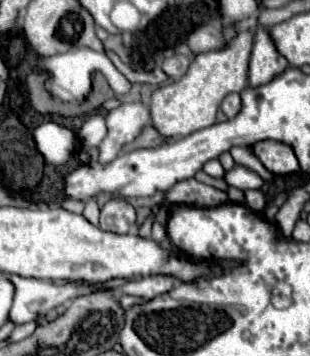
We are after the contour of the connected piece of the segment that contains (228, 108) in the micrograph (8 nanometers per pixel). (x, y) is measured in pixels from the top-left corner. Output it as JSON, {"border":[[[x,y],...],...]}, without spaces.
{"border":[[[227,94],[225,100],[223,100],[223,104],[221,104],[221,110],[225,112],[225,116],[227,118],[233,118],[239,112],[239,108],[241,108],[239,94]]]}

